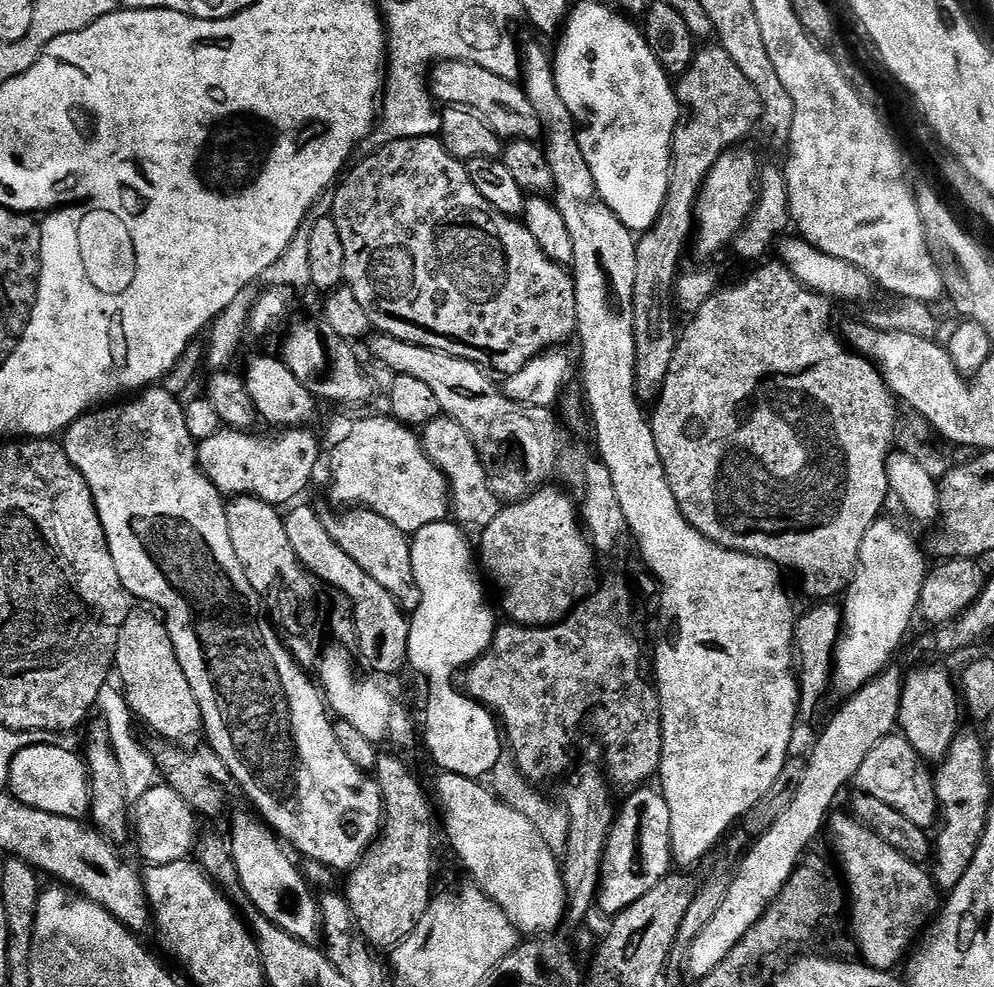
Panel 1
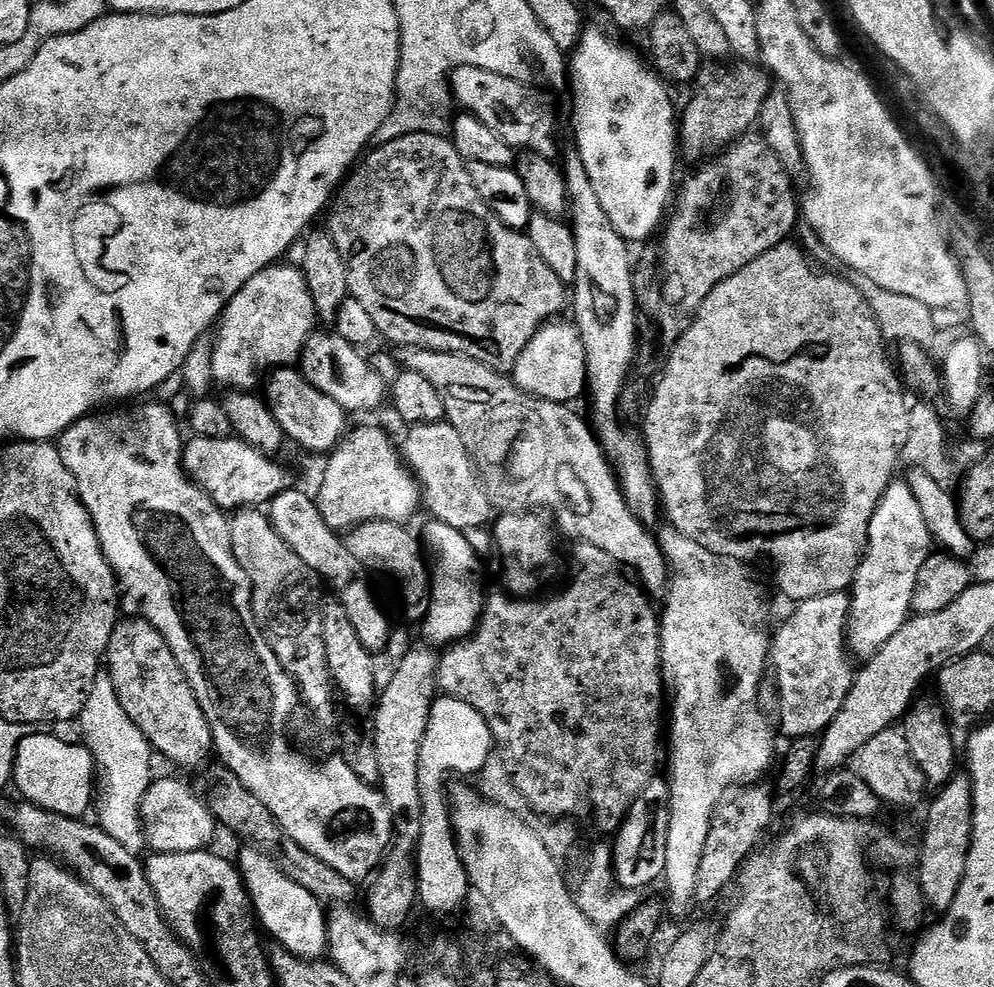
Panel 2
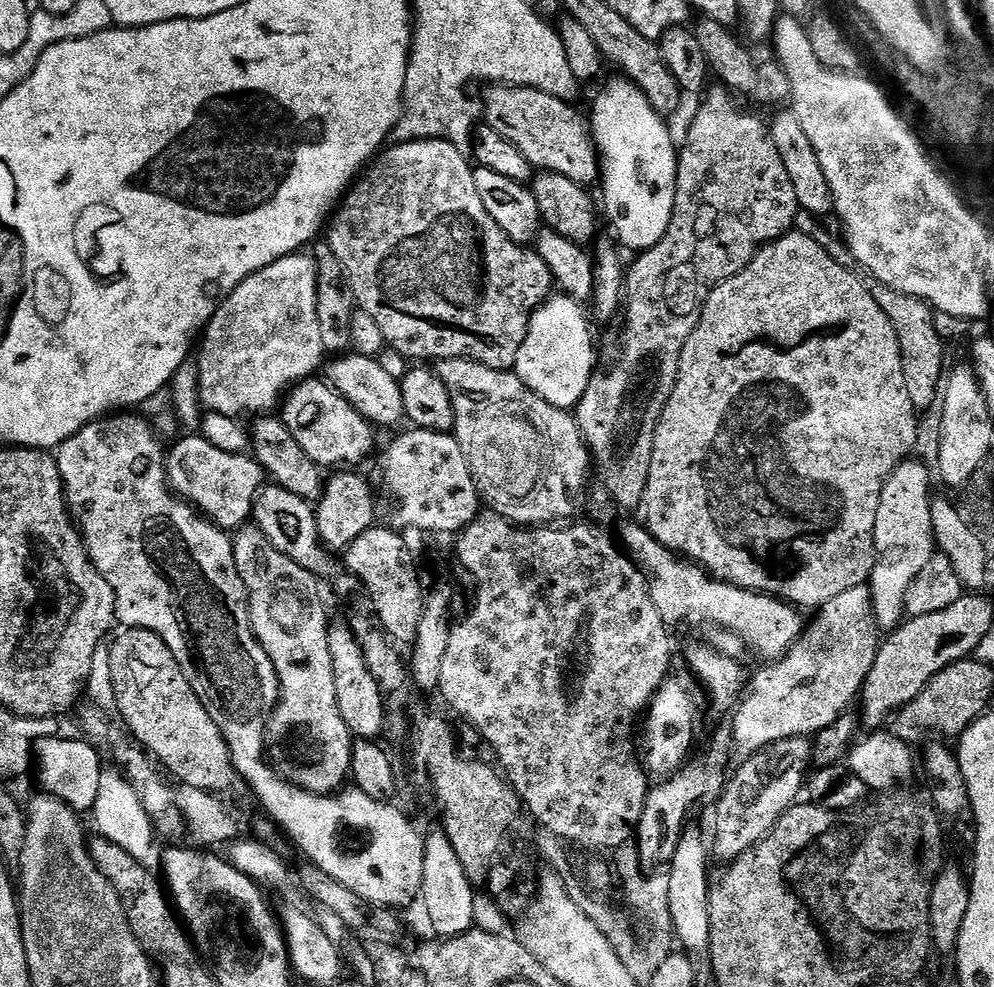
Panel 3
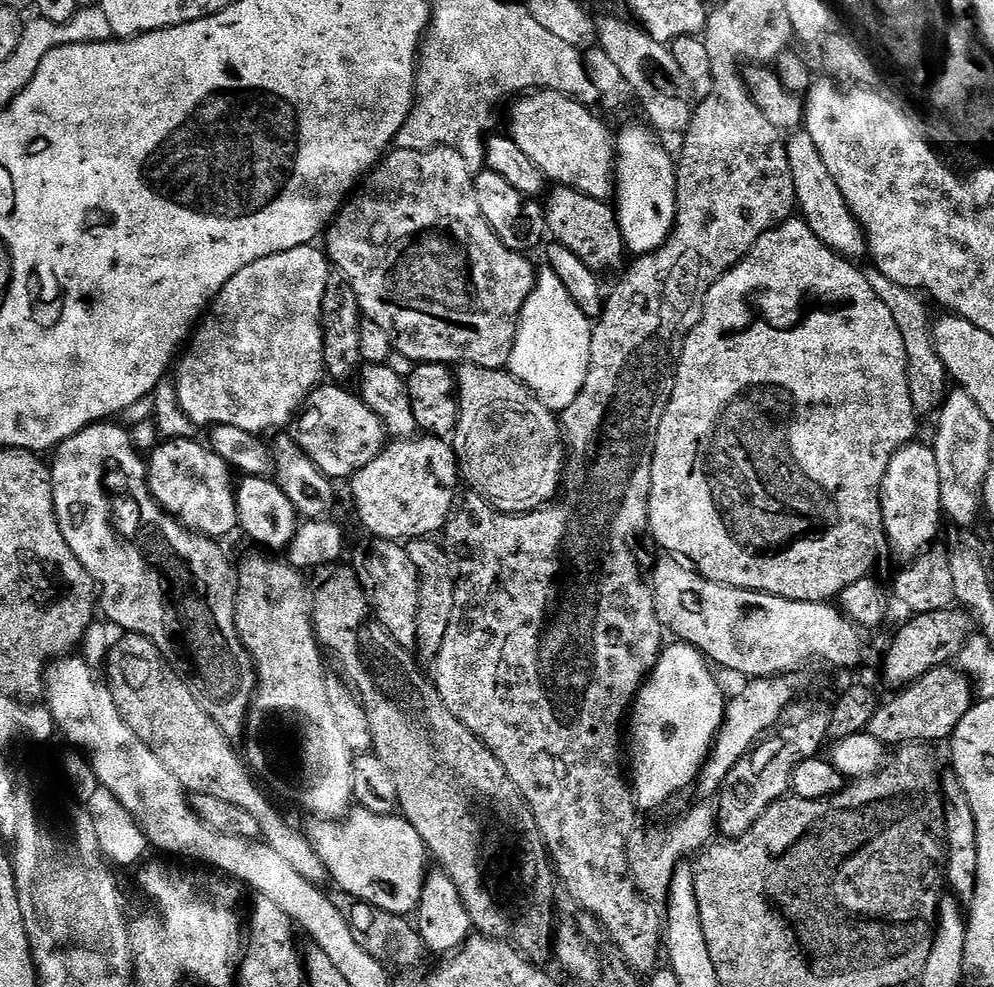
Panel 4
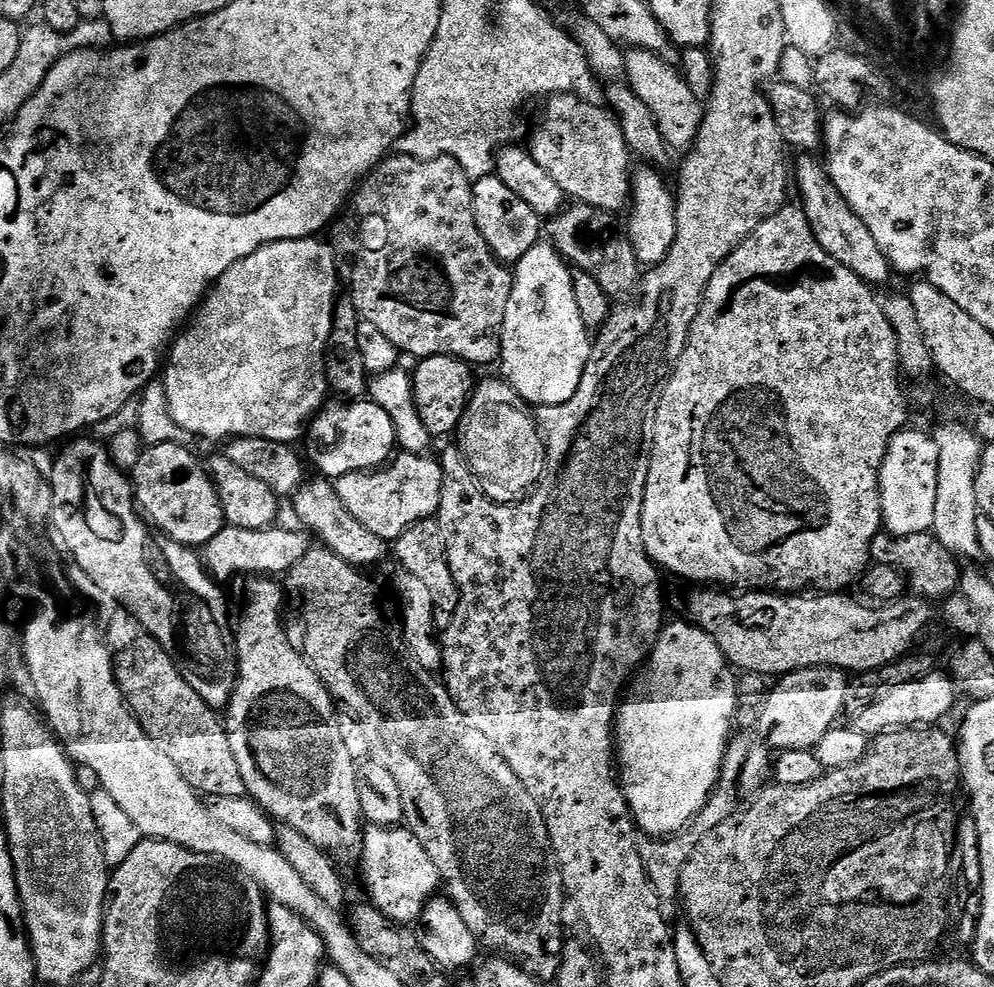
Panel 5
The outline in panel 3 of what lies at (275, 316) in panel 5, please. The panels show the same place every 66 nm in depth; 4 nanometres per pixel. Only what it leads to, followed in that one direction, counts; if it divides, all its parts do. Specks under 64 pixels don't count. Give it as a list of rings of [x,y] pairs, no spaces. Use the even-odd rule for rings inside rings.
[[[293,254],[290,256],[283,256],[281,260],[275,260],[270,266],[266,266],[262,270],[252,272],[248,275],[234,289],[230,295],[225,296],[220,302],[220,307],[216,309],[216,313],[208,321],[203,333],[202,339],[198,344],[198,352],[200,348],[200,361],[194,365],[196,371],[196,382],[198,385],[198,395],[200,397],[201,405],[209,412],[217,412],[218,414],[231,416],[233,418],[239,417],[239,412],[256,412],[255,414],[268,414],[273,411],[272,408],[277,407],[278,401],[281,399],[282,391],[280,387],[283,386],[287,380],[291,382],[299,382],[301,380],[309,379],[313,375],[312,372],[321,367],[322,359],[320,358],[326,354],[324,343],[322,342],[322,330],[318,322],[318,298],[316,297],[316,266],[311,255]]]

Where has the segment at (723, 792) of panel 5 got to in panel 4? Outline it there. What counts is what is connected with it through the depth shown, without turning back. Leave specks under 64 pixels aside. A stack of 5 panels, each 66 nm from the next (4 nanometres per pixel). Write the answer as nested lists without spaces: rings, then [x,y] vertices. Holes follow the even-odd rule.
[[[702,800],[696,804],[698,805],[670,825],[656,840],[652,839],[643,828],[637,828],[627,840],[628,865],[637,881],[637,888],[641,895],[647,896],[653,903],[660,904],[669,899],[669,892],[676,880],[674,874],[680,860],[699,853],[715,837],[713,834],[716,834],[719,821],[717,803]]]

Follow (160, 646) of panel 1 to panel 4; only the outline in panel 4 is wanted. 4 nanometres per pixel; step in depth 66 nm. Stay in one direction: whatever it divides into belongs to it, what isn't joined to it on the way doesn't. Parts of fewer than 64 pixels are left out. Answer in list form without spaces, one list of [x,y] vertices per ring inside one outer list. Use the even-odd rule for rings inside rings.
[[[135,634],[121,637],[108,656],[106,683],[126,726],[130,726],[130,730],[134,730],[134,734],[158,754],[162,766],[178,778],[185,793],[218,798],[221,802],[230,802],[230,806],[246,810],[246,814],[258,821],[260,839],[270,846],[270,850],[276,851],[301,878],[306,878],[306,882],[327,885],[330,877],[326,862],[318,858],[318,850],[314,850],[301,829],[299,832],[268,801],[269,793],[254,779],[241,753],[240,756],[236,753],[232,745],[235,743],[220,729],[218,722],[206,714],[188,683],[161,654],[155,642]]]

